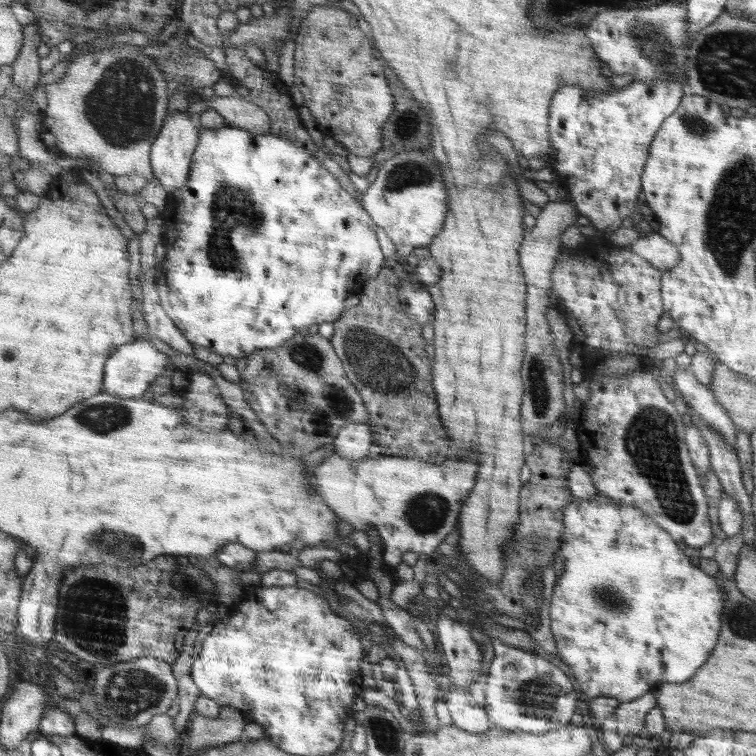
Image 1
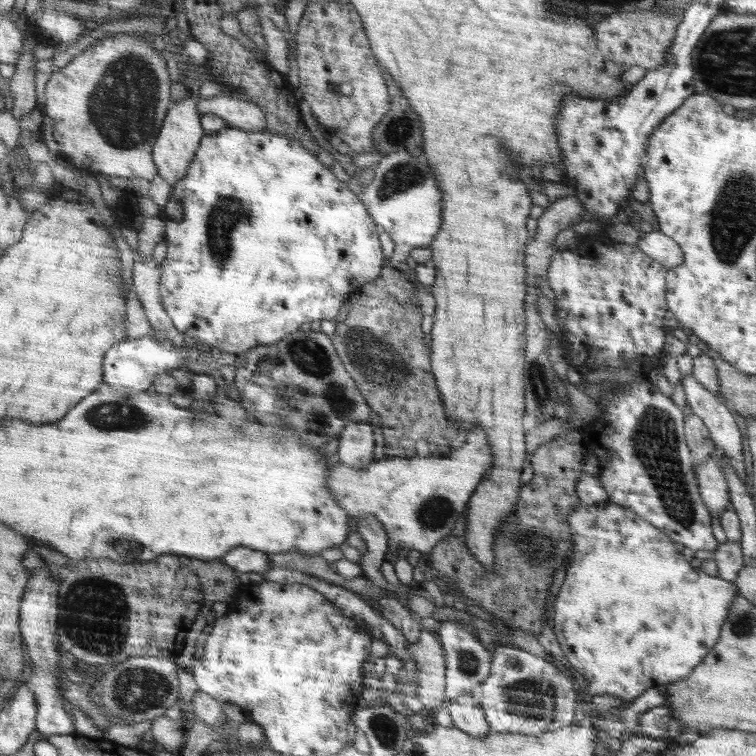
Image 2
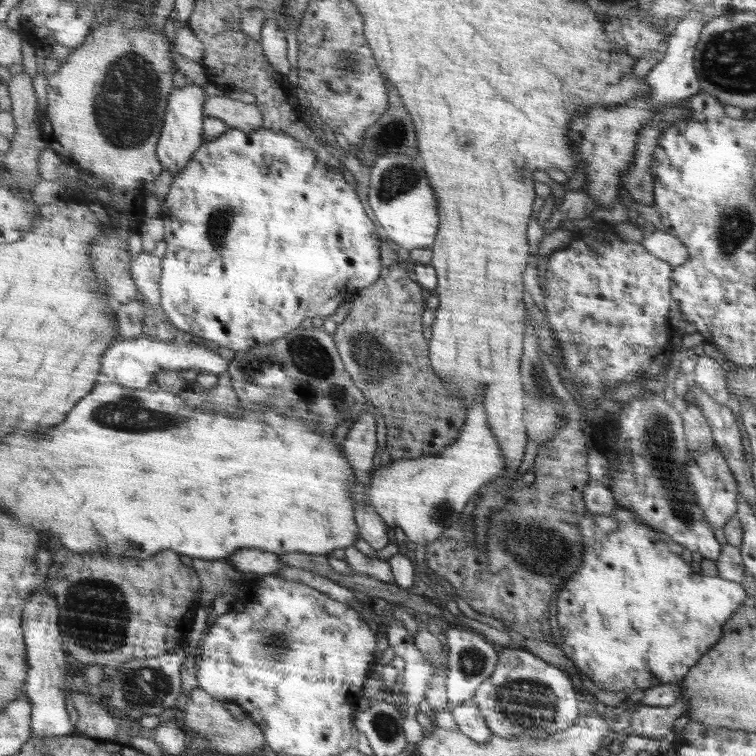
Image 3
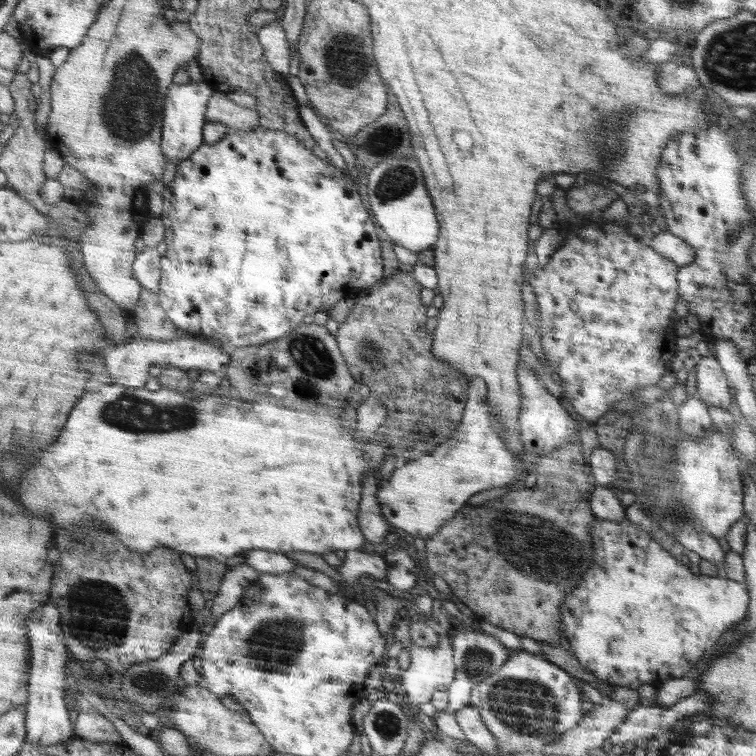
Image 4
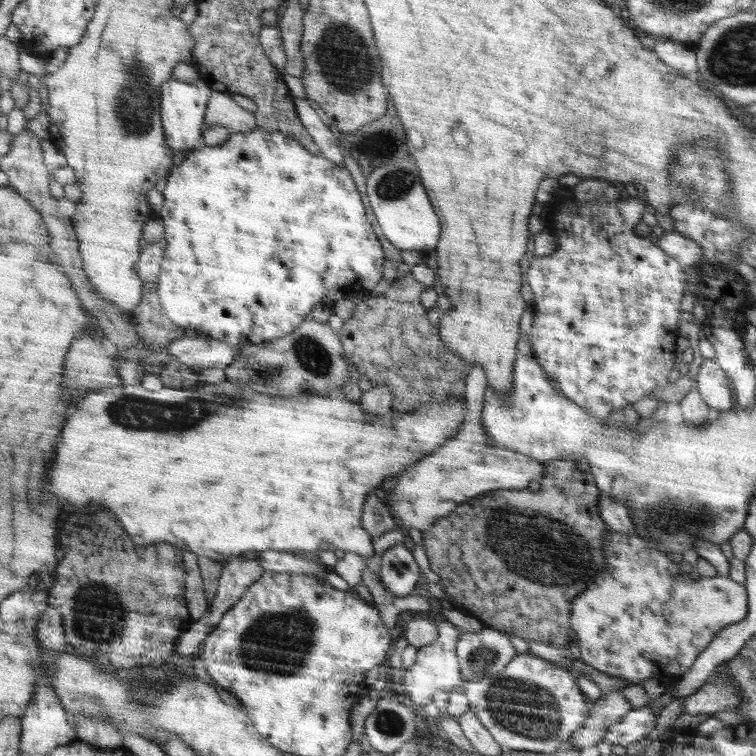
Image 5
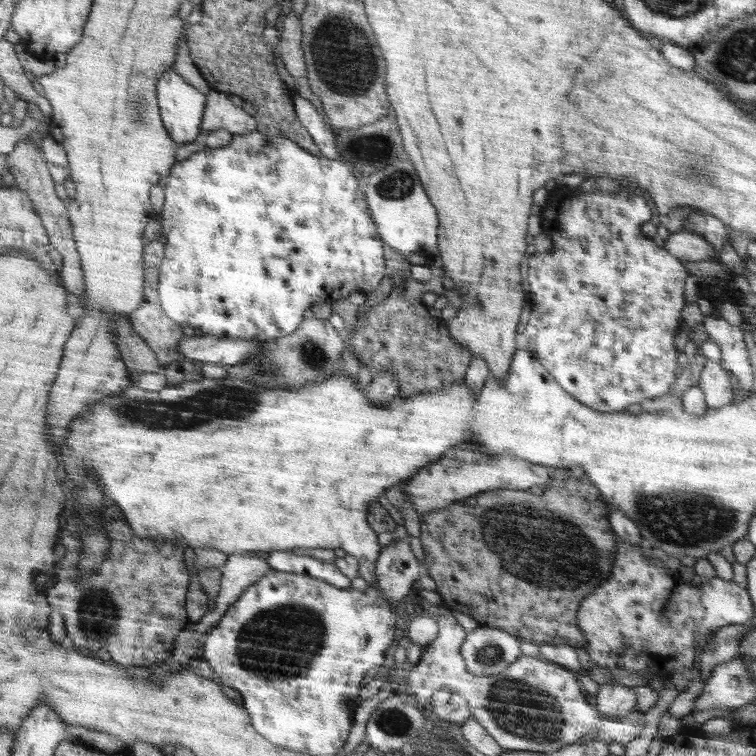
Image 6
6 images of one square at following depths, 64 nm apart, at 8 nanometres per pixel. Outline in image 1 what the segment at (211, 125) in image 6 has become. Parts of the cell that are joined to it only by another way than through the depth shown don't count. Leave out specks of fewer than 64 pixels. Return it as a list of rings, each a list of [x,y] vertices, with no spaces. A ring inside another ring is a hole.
[[[238,94],[232,96],[214,96],[200,102],[191,102],[187,108],[192,114],[202,114],[214,110],[224,118],[225,123],[241,129],[266,135],[270,132],[270,119],[267,112],[256,106],[250,98]]]

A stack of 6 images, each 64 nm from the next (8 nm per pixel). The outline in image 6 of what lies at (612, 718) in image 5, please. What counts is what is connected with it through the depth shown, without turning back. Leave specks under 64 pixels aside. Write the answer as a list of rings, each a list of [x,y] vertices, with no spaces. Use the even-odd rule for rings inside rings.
[[[603,684],[598,690],[595,706],[603,716],[626,717],[637,710],[637,698],[635,687]]]

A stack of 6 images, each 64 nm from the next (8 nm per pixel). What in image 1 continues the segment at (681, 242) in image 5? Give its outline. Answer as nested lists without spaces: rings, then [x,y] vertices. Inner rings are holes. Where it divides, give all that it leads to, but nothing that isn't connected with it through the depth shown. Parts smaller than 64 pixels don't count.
[[[655,232],[648,234],[647,237],[642,235],[629,248],[636,254],[642,255],[652,266],[659,267],[662,272],[674,268],[682,260],[678,247],[670,239]]]

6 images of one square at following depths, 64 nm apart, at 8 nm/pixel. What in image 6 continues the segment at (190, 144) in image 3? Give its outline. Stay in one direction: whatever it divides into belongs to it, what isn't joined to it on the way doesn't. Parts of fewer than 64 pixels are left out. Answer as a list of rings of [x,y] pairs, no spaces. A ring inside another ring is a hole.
[[[174,65],[159,83],[159,99],[163,120],[178,145],[196,140],[200,134],[200,122],[206,96],[203,92],[185,82],[174,71]]]

